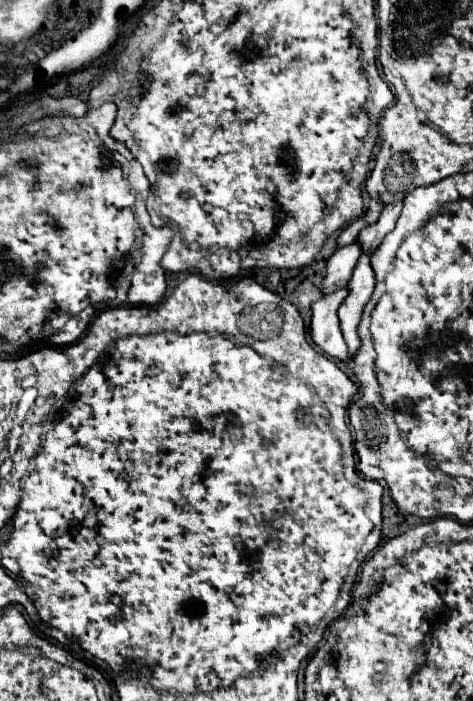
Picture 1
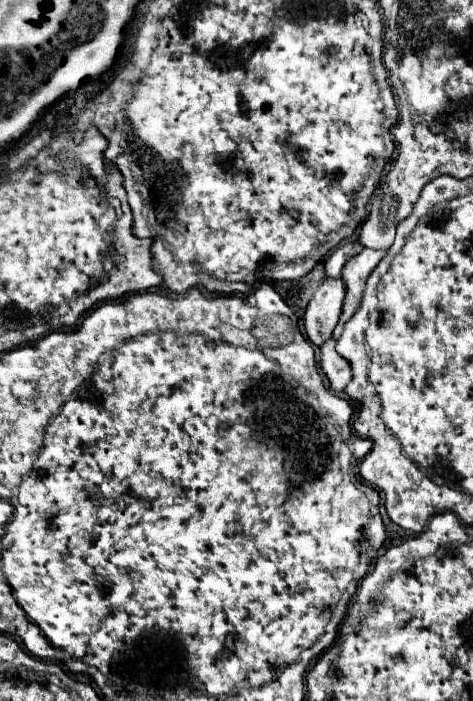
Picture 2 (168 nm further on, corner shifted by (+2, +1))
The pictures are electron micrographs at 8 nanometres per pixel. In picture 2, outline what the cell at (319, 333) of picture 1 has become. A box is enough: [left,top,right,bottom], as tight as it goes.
[320,339,352,393]

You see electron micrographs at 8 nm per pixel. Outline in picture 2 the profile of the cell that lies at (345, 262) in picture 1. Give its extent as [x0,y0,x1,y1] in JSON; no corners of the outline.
[304,279,344,347]

